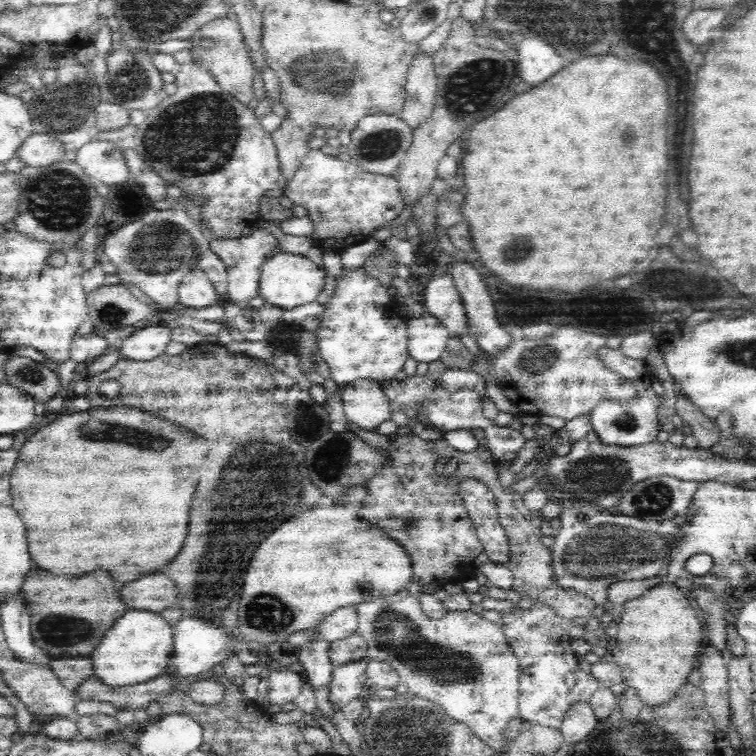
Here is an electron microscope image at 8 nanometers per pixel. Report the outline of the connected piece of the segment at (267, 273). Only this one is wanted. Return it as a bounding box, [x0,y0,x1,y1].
[258,253,329,310]

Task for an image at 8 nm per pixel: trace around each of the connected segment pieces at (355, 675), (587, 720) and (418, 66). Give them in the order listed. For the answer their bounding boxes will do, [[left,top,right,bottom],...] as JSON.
[[329,655,370,709],[559,702,598,750],[399,50,437,129]]

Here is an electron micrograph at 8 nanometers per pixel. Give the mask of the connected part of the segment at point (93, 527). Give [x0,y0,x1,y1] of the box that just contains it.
[12,405,198,580]

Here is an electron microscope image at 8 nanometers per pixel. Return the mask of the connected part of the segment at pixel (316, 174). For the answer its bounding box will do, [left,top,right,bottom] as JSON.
[283,149,404,254]

